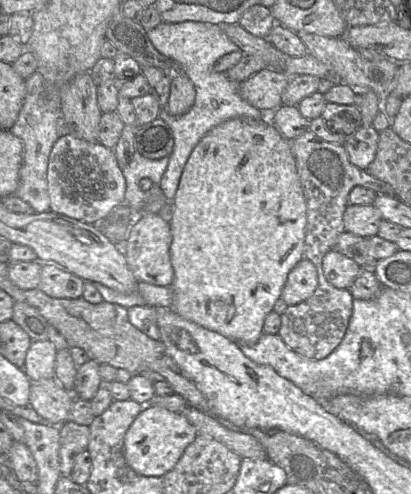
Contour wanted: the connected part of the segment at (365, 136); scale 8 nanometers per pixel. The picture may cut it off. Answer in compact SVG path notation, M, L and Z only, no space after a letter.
M361 126L353 134L347 136L342 144L350 162L366 170L373 161L379 140L379 132L372 126Z

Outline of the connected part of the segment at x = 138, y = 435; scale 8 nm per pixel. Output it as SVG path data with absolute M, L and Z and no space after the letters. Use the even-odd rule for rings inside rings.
M144 406L125 434L124 456L127 464L137 474L163 477L173 469L197 436L197 430L182 413L160 406Z

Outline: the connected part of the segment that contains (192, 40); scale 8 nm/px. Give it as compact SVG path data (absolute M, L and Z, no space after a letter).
M197 21L162 22L147 31L147 35L155 49L173 60L178 65L179 70L189 77L195 88L194 104L186 113L173 116L168 113L166 108L162 108L159 114L159 118L170 127L174 140L168 165L160 182L160 188L166 199L172 201L190 153L209 130L232 118L265 120L266 114L250 105L240 96L240 82L230 80L224 72L214 70L214 64L219 58L240 50L228 38L221 25Z

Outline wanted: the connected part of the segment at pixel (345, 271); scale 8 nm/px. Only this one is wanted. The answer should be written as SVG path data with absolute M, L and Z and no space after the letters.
M332 249L322 259L322 268L327 281L336 288L347 289L361 271L351 258Z

